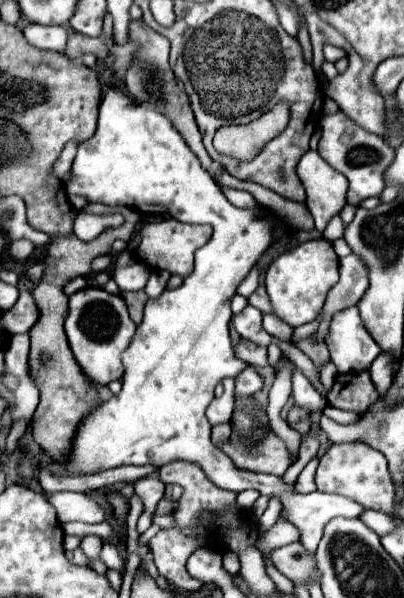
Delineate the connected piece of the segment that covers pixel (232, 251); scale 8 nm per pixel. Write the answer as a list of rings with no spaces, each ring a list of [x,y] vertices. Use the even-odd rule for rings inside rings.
[[[109,88],[101,100],[99,106],[99,120],[95,134],[81,142],[81,148],[75,156],[73,168],[71,168],[71,180],[65,184],[65,190],[69,196],[85,196],[87,202],[101,202],[107,206],[127,206],[141,214],[169,214],[171,218],[179,222],[190,224],[211,224],[213,236],[207,242],[207,246],[199,248],[195,252],[195,268],[193,272],[183,280],[183,284],[177,290],[165,290],[159,298],[149,300],[145,304],[145,316],[143,322],[137,326],[137,332],[133,336],[131,346],[123,352],[123,364],[125,364],[125,376],[123,376],[123,388],[117,396],[111,400],[99,404],[93,408],[77,426],[77,432],[71,440],[71,448],[67,452],[67,458],[63,462],[55,462],[47,458],[45,454],[41,460],[33,458],[31,454],[25,454],[19,464],[19,478],[33,480],[37,478],[37,472],[41,468],[55,472],[57,476],[87,476],[97,474],[101,470],[117,468],[117,466],[163,466],[173,460],[187,460],[199,464],[207,478],[217,484],[223,490],[241,492],[241,490],[257,490],[261,496],[277,498],[283,508],[283,518],[295,524],[301,530],[301,542],[307,550],[315,552],[317,544],[321,540],[323,526],[335,518],[357,518],[363,512],[363,506],[357,502],[325,494],[325,492],[311,492],[311,494],[299,494],[295,488],[283,478],[273,474],[261,474],[261,472],[249,472],[243,468],[237,468],[229,456],[225,456],[219,448],[211,444],[211,424],[205,418],[205,410],[213,400],[213,390],[223,378],[237,378],[237,374],[247,366],[245,362],[235,358],[231,338],[229,338],[229,324],[231,324],[231,298],[237,294],[237,286],[243,282],[243,278],[249,274],[249,270],[257,264],[257,260],[265,254],[265,250],[273,244],[273,234],[279,224],[279,220],[269,210],[261,208],[237,208],[233,206],[215,184],[215,180],[201,168],[197,156],[189,150],[183,136],[173,128],[173,122],[165,118],[165,114],[149,110],[141,104],[137,104],[131,96],[127,96],[119,88]]]

